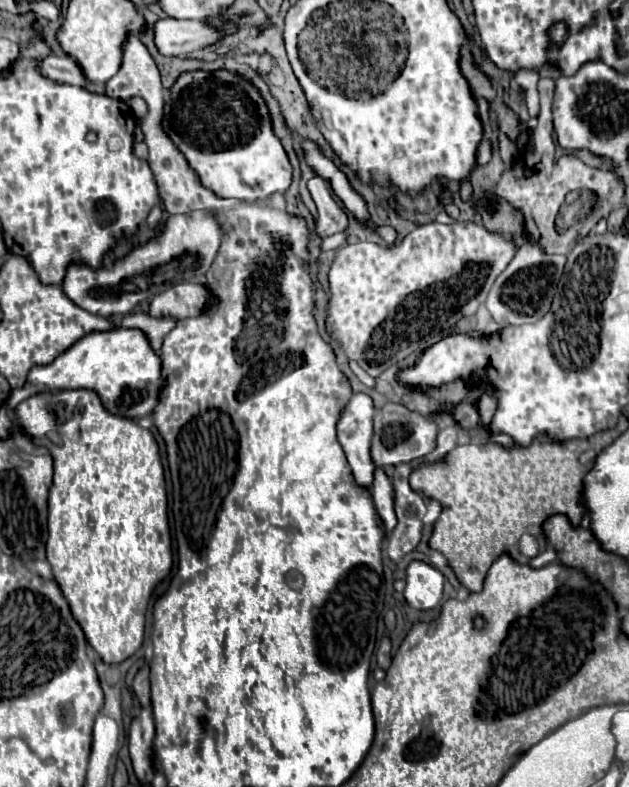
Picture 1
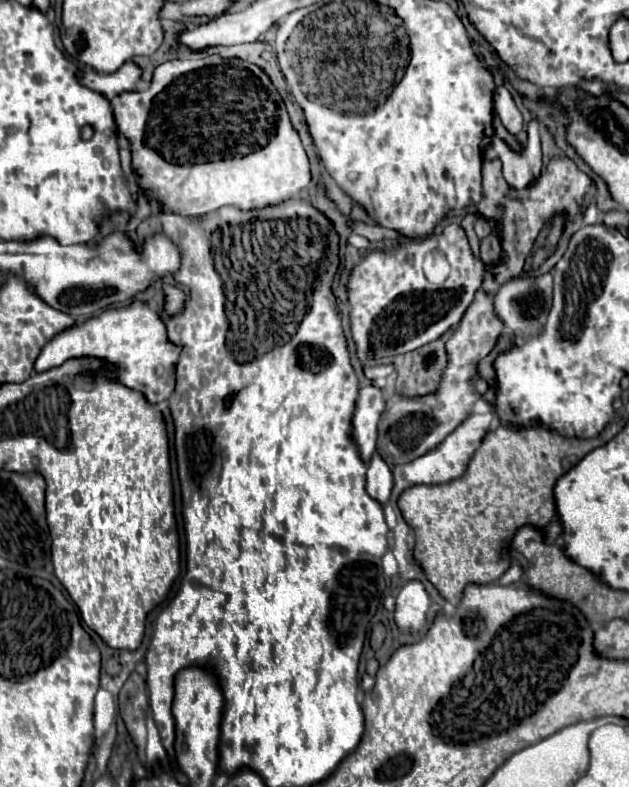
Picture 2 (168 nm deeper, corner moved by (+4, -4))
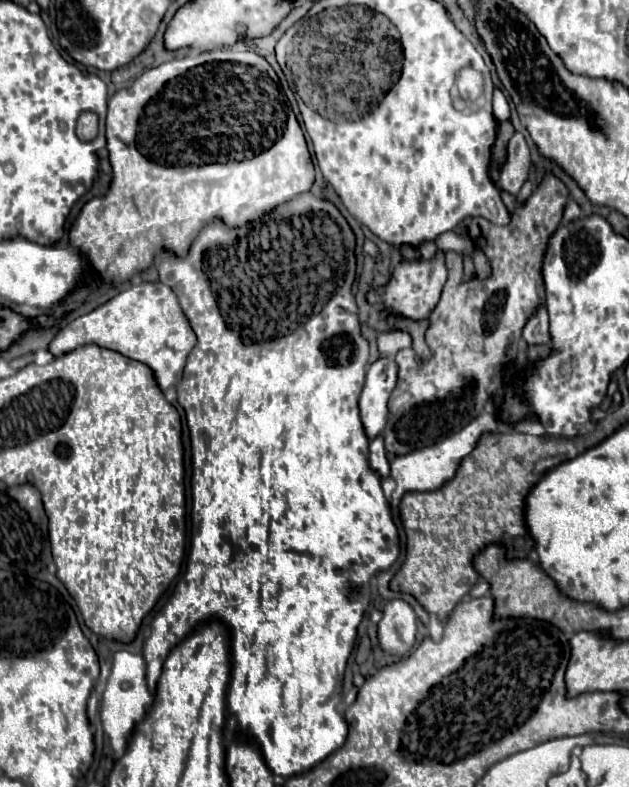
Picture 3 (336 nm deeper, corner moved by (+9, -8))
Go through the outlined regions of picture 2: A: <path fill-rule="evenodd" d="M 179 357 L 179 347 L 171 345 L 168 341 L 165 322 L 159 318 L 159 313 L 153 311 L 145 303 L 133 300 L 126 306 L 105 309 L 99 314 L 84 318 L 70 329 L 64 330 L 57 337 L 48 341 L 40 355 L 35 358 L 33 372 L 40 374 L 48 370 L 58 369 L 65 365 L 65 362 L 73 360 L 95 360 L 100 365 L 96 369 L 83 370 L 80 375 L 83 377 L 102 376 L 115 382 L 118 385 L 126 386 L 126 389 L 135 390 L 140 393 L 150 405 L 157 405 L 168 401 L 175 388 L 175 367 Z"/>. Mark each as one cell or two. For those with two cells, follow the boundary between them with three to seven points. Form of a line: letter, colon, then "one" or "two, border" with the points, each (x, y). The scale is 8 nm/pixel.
A: one

